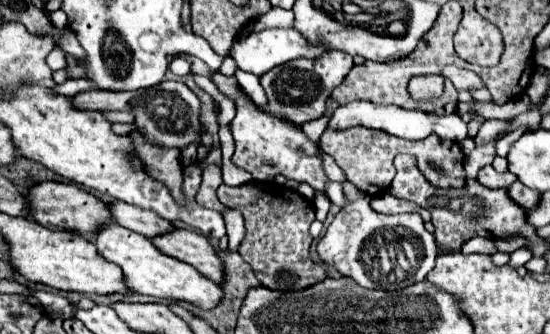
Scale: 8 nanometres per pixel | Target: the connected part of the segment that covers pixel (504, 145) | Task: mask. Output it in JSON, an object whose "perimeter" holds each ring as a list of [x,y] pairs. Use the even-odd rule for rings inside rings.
{"perimeter":[[[520,126],[516,130],[507,133],[503,138],[496,140],[497,155],[506,158],[511,145],[522,136],[528,127]]]}

